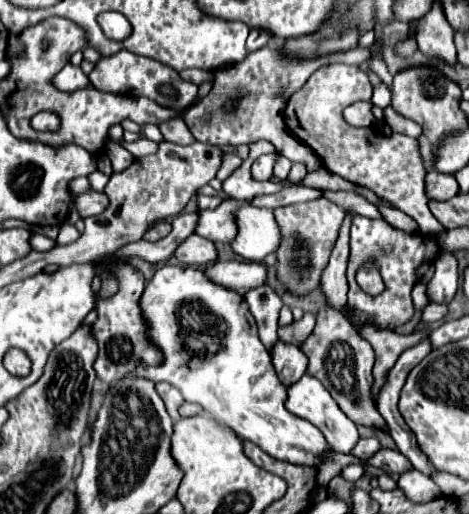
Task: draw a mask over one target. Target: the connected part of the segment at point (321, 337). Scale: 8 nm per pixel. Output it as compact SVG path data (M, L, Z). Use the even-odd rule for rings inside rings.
M322 309L314 333L304 341L302 351L306 353L310 365L308 375L316 377L328 393L334 397L338 407L356 423L366 425L372 429L380 429L388 433L388 425L382 419L382 415L376 409L376 403L372 401L372 367L374 367L374 349L372 345L354 331L354 327L346 321L346 317L334 309Z

